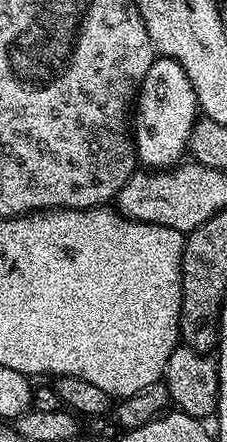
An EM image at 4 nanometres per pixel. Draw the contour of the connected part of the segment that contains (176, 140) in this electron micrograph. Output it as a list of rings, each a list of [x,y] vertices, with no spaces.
[[[155,59],[148,74],[144,74],[144,82],[138,87],[136,107],[132,112],[132,135],[137,163],[150,170],[174,167],[187,155],[192,126],[199,116],[198,99],[192,90],[192,82],[188,82],[188,74],[184,74],[175,60]]]

